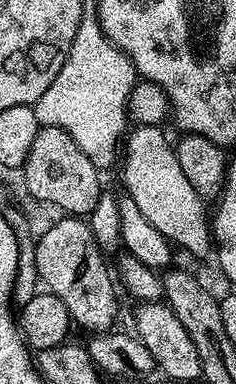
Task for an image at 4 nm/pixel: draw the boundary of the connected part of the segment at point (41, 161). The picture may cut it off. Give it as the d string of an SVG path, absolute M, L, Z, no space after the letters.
M41 126L38 129L35 141L31 143L31 152L27 152L23 173L25 186L29 189L28 197L55 204L65 216L87 216L95 204L99 204L99 196L103 193L102 175L97 166L91 164L87 152L83 152L63 128Z

